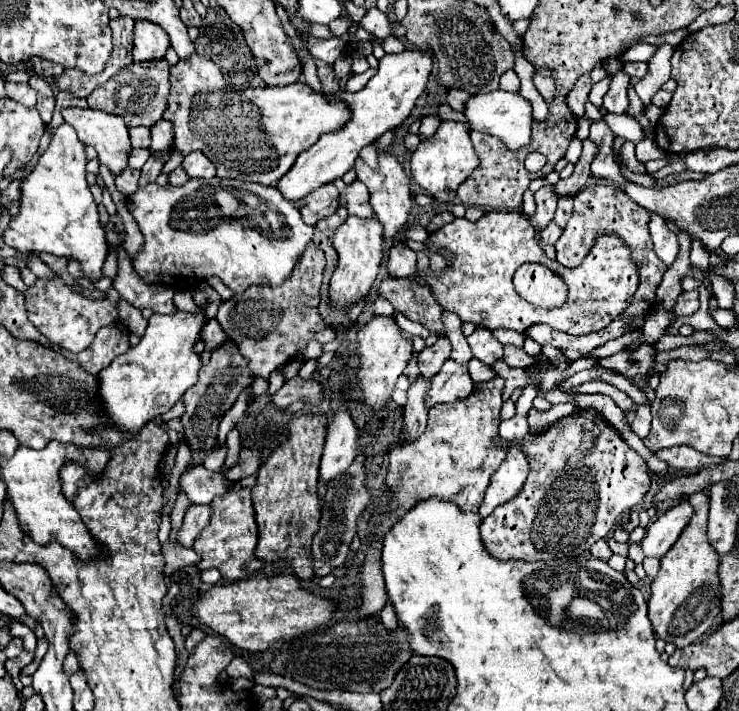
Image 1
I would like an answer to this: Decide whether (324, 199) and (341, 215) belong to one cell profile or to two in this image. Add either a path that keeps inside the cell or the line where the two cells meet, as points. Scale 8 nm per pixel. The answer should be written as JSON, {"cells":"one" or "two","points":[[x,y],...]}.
{"cells":"two","points":[[316,226],[316,224],[321,219],[326,219],[327,217],[333,215],[333,213],[336,213],[340,206]]}

